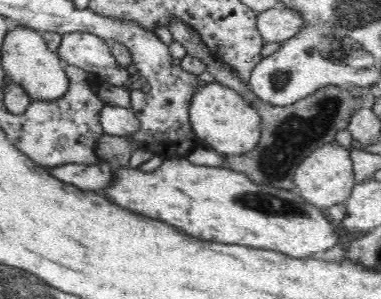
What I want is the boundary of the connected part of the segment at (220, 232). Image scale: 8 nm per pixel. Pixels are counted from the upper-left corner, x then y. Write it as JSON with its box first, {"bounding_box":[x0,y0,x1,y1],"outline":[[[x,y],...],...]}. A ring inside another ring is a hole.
{"bounding_box":[107,157,341,259],"outline":[[[167,157],[153,173],[125,169],[121,164],[117,177],[117,185],[107,191],[109,203],[177,227],[193,238],[270,249],[301,259],[322,257],[341,245],[341,235],[335,234],[337,225],[322,208],[291,190],[259,185],[237,170],[197,167],[185,157]]]}

